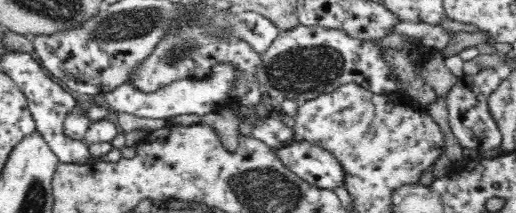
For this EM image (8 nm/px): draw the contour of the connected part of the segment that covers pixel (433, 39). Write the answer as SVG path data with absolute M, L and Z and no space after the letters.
M399 21L392 33L408 36L413 40L423 42L424 47L441 52L445 49L454 33L441 26L431 26L427 23L412 23L411 21Z

